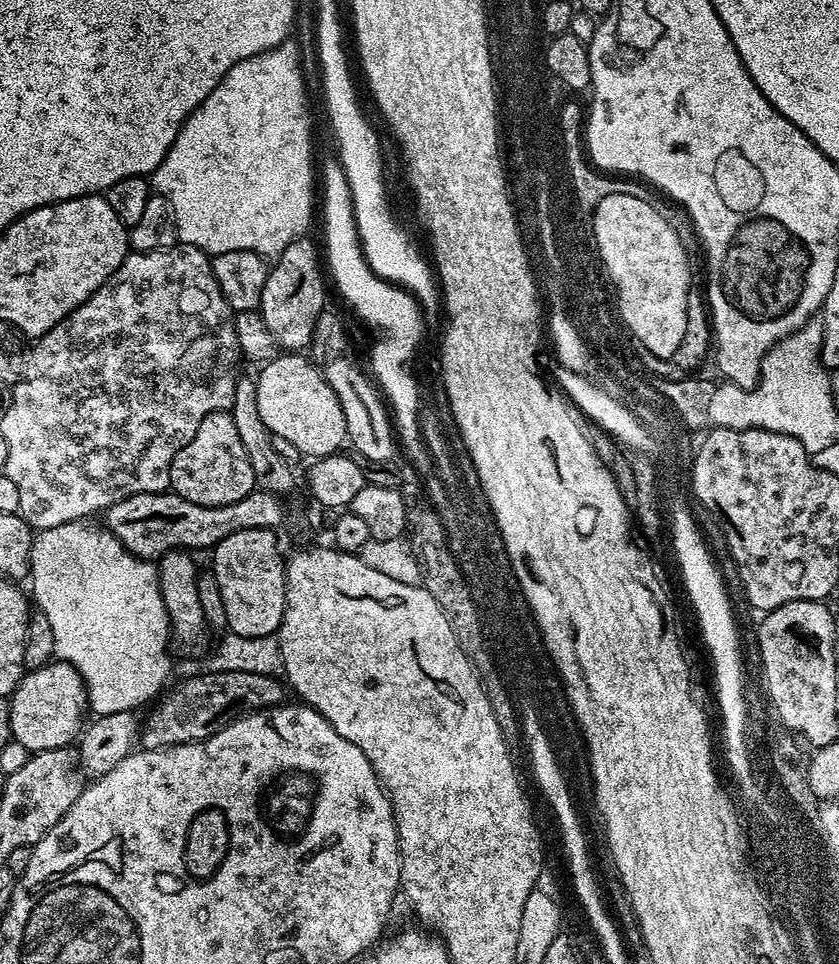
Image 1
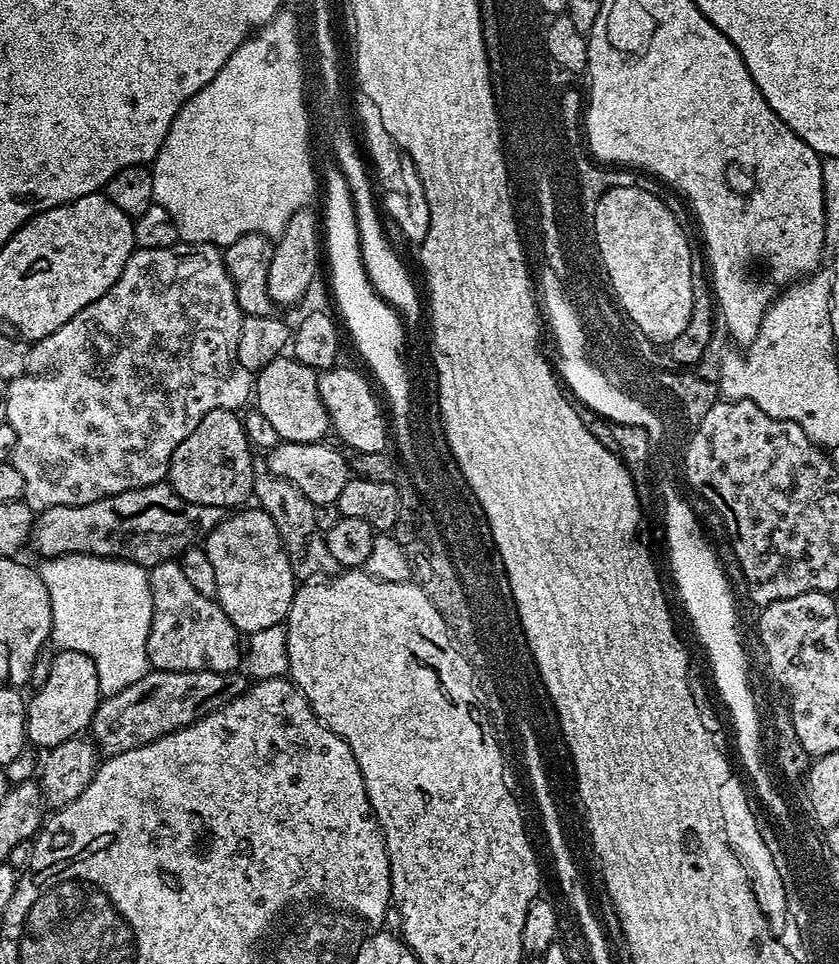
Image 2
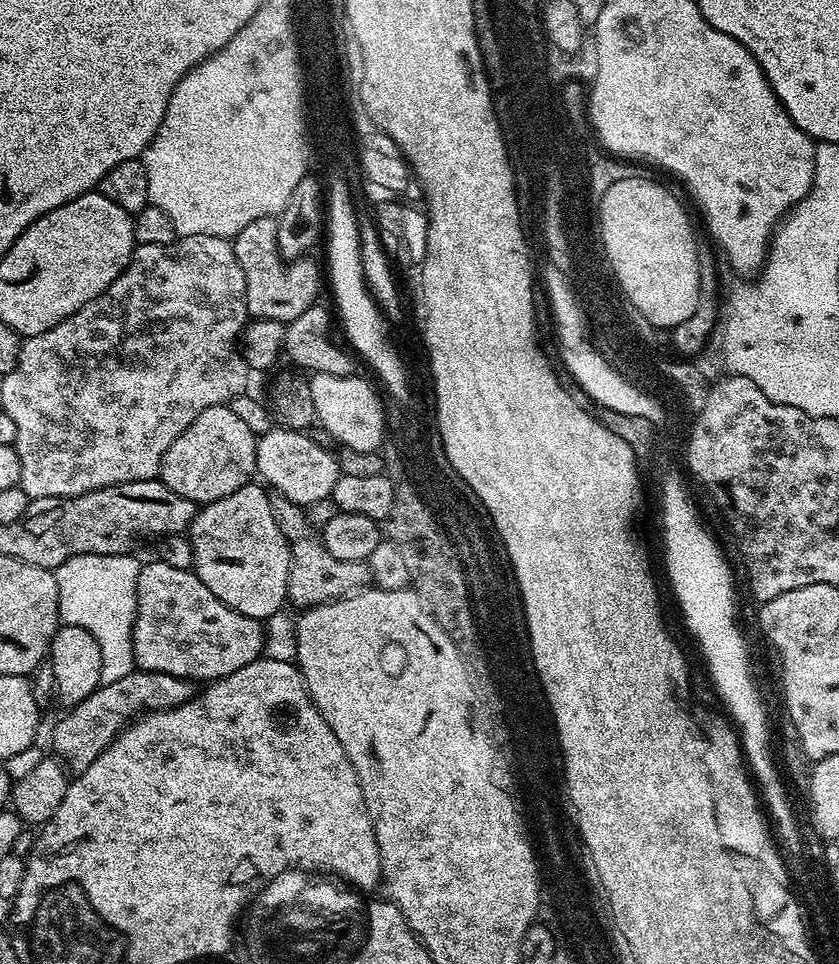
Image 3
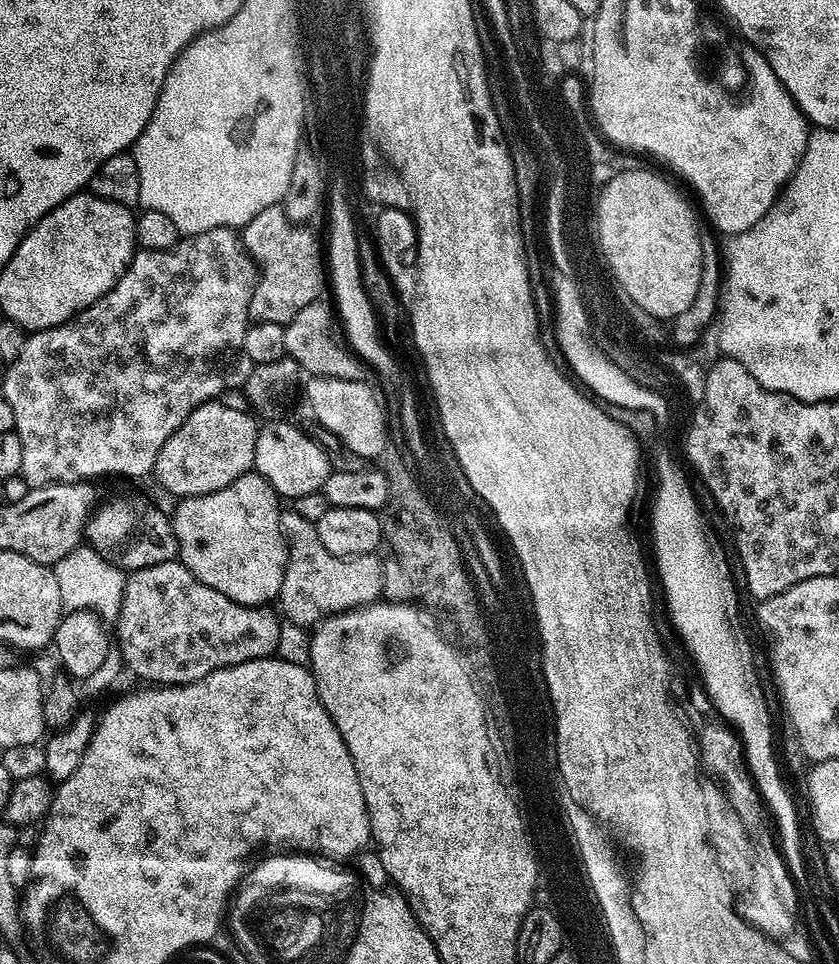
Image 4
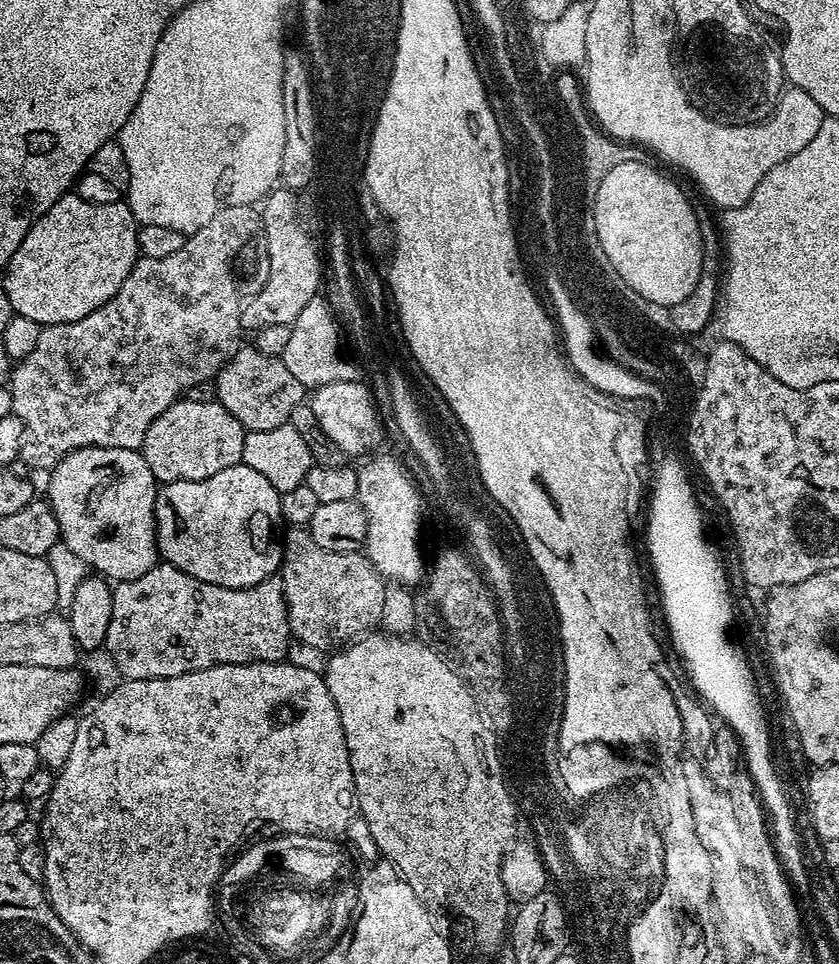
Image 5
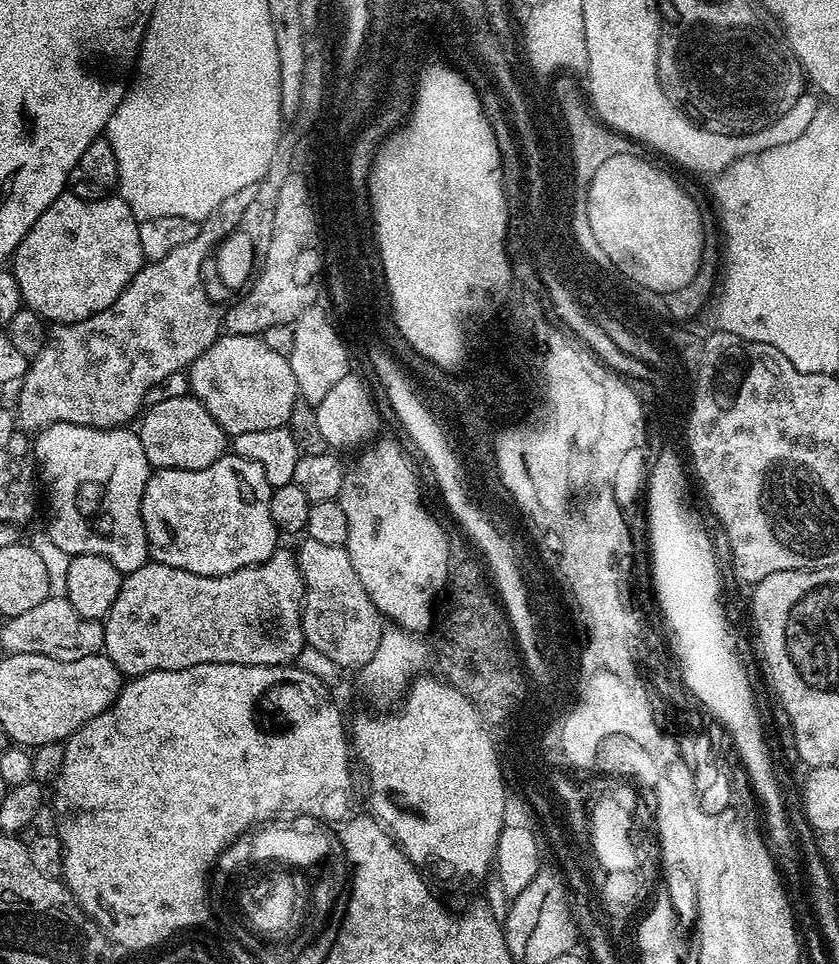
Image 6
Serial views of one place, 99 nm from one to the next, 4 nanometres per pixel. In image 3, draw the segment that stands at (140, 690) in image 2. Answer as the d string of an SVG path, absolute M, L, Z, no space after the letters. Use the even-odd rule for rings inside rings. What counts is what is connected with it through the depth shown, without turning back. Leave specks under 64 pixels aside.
M133 670L118 682L101 684L82 702L73 705L52 728L52 748L57 757L73 773L87 770L90 762L102 754L116 741L116 737L133 720L150 712L161 712L164 708L177 708L197 695L198 688L193 681L183 680L161 672L142 672Z

